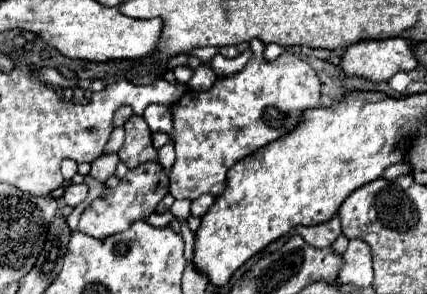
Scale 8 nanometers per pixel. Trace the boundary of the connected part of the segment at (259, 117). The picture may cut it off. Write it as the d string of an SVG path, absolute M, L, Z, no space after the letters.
M283 52L277 60L269 62L263 56L253 58L247 62L247 66L231 76L221 76L215 80L215 84L205 92L189 90L177 104L171 106L173 122L175 122L175 150L177 160L171 168L171 188L169 192L175 198L187 198L195 200L201 194L213 194L219 196L225 186L227 170L247 158L249 154L257 152L259 148L271 144L273 140L285 136L291 132L299 122L301 114L309 108L321 106L321 82L317 72L299 56Z

